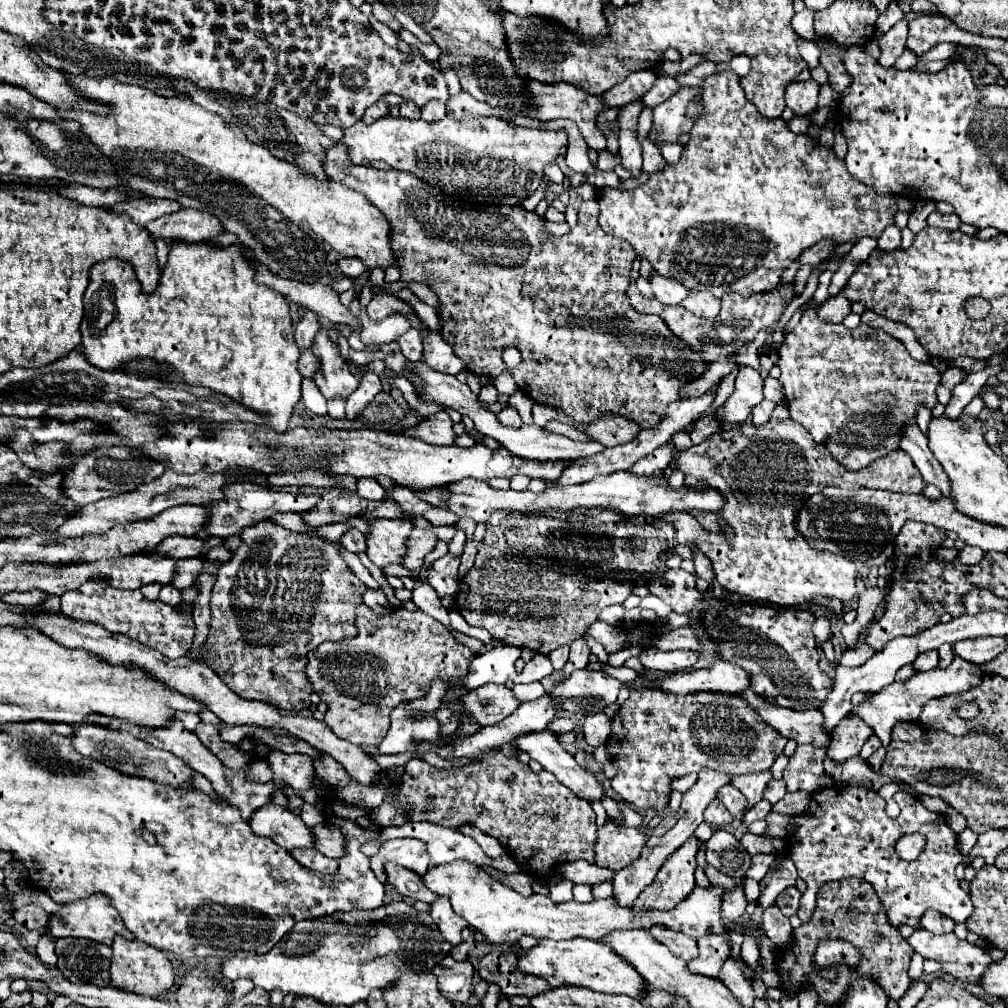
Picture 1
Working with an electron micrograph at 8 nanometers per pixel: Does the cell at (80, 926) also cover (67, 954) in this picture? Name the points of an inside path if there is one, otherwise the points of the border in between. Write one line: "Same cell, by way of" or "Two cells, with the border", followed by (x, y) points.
Two cells, with the border (55, 939), (65, 937), (87, 938), (88, 940), (94, 940), (94, 942), (107, 944), (108, 946), (112, 947)

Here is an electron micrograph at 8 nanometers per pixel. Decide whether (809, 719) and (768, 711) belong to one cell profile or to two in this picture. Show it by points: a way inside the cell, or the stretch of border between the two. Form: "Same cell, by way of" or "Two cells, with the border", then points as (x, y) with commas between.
Same cell, by way of (789, 721)

